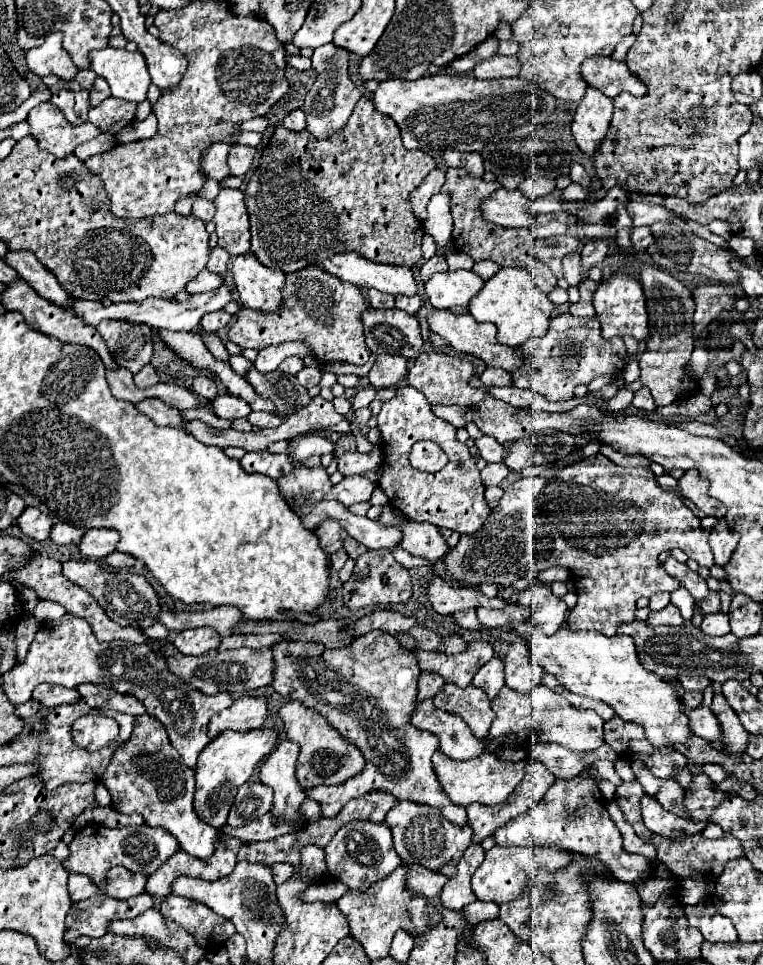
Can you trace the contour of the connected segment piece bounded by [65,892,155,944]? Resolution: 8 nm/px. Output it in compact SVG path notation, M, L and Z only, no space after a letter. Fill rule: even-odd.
M143 892L129 900L113 900L109 896L93 896L81 902L75 902L69 908L65 920L65 942L75 942L79 936L101 938L109 932L109 922L135 918L145 910L153 908L155 900L151 894Z

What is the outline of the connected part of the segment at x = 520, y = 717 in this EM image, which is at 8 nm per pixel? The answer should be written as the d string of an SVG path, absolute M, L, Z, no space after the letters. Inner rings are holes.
M503 686L499 696L491 702L491 708L497 718L491 724L489 740L507 734L515 742L515 748L527 748L533 742L555 742L571 750L595 750L603 744L603 718L593 710L563 706L563 696L555 694L547 686L535 686L527 694Z

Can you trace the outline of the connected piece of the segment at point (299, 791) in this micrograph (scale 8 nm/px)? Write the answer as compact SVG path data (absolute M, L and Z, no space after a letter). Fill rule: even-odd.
M281 740L259 768L259 780L275 792L275 818L301 818L297 808L305 800L305 790L295 780L295 762L299 746L293 740Z

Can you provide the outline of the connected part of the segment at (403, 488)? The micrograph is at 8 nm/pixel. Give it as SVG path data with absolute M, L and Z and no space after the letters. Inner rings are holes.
M399 386L395 398L383 404L377 420L379 420L377 428L381 430L383 436L381 444L385 454L379 488L387 494L389 504L413 522L431 522L435 526L449 528L459 534L477 532L487 520L491 508L483 498L485 486L481 482L475 458L469 454L469 448L455 438L457 428L437 418L431 412L431 406L425 400L425 396L421 396L417 388L411 386ZM417 440L431 440L439 444L449 456L447 466L437 474L413 470L409 464L409 452Z

